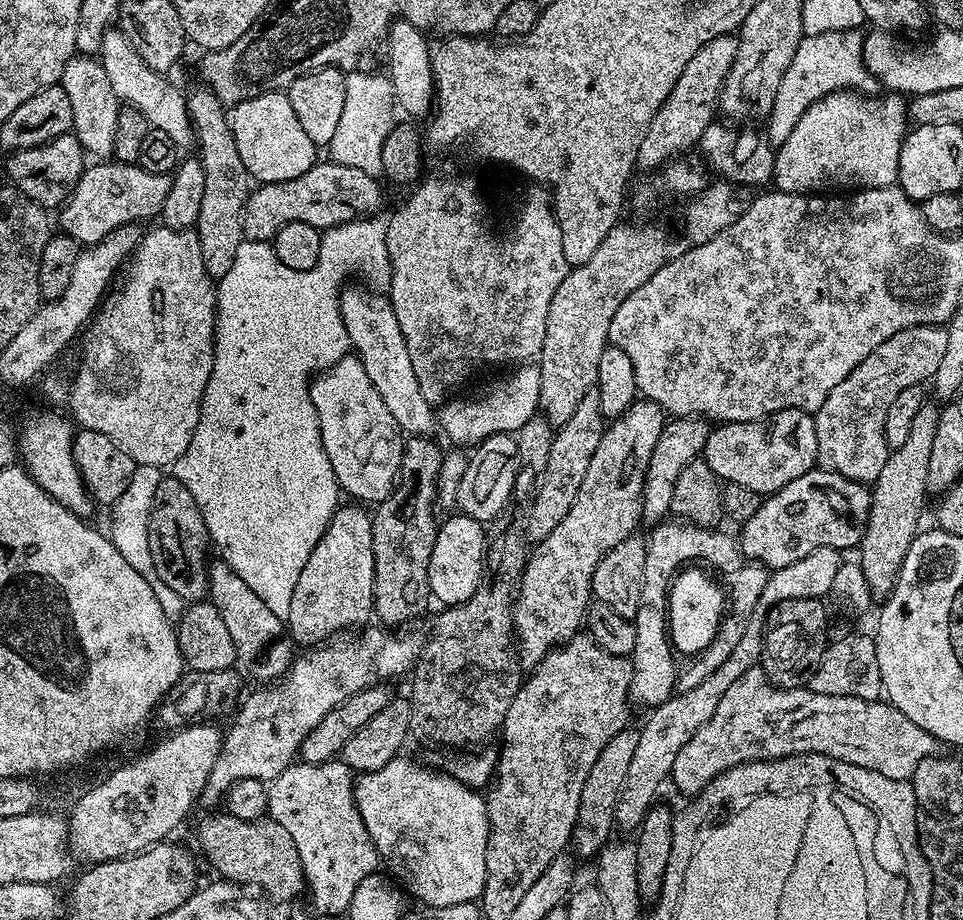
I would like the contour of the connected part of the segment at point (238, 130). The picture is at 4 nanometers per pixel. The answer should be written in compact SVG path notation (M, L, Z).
M283 91L263 92L231 105L230 123L234 146L238 146L242 166L246 166L253 181L260 184L286 182L290 178L298 178L298 174L306 174L306 170L317 163L318 145L310 142L306 130L302 130L298 117L294 115L294 106L290 106L290 98Z

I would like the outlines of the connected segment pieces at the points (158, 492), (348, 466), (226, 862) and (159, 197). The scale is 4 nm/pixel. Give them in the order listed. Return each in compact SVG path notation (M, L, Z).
M168 474L165 480L157 479L152 489L152 500L146 508L146 549L157 576L178 598L185 602L200 602L208 595L208 565L210 541L206 522L198 510L198 502L190 498L190 490L175 475Z
M355 354L344 356L332 368L327 368L324 373L317 375L311 381L308 393L318 414L322 446L326 450L326 458L330 458L330 466L334 466L334 474L336 481L340 483L341 493L348 495L349 492L356 502L369 500L369 505L372 506L385 500L400 479L406 436L393 415L386 410L382 396L378 394L369 375L366 374L360 357Z
M227 814L208 816L196 828L200 848L221 881L257 888L272 900L292 900L306 885L294 841L271 818L246 822Z
M92 162L78 178L74 190L59 209L59 231L77 241L80 246L97 244L114 230L127 224L140 224L159 217L162 202L170 194L171 175L167 172L154 174L142 170L137 163Z

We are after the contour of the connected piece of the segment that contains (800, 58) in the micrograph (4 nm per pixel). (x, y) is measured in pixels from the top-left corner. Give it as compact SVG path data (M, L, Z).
M851 29L805 35L800 40L798 49L794 52L794 60L783 75L772 112L766 122L766 138L772 147L777 148L784 143L798 124L799 118L814 101L829 96L832 92L857 90L872 94L877 91L877 83L872 81L863 57L864 37L859 29Z

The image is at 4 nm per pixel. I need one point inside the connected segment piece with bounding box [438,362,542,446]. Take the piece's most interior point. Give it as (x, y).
(506, 406)

